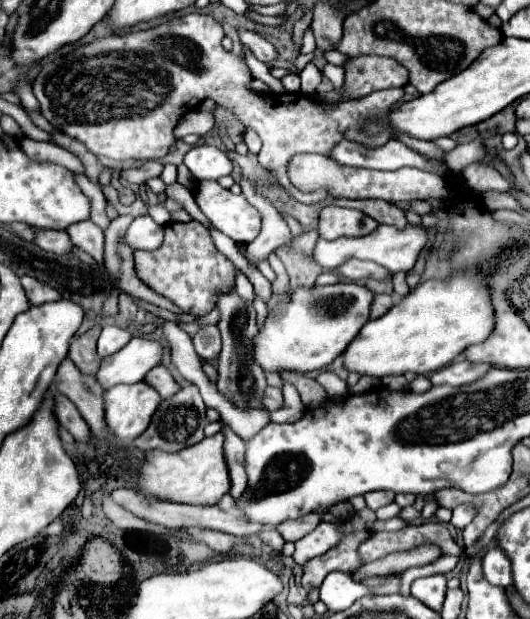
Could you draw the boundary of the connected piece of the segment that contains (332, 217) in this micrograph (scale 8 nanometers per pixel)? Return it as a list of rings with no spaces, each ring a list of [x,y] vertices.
[[[328,205],[320,211],[318,235],[322,239],[338,239],[338,237],[362,237],[372,233],[378,223],[356,209],[344,209],[338,205]]]

